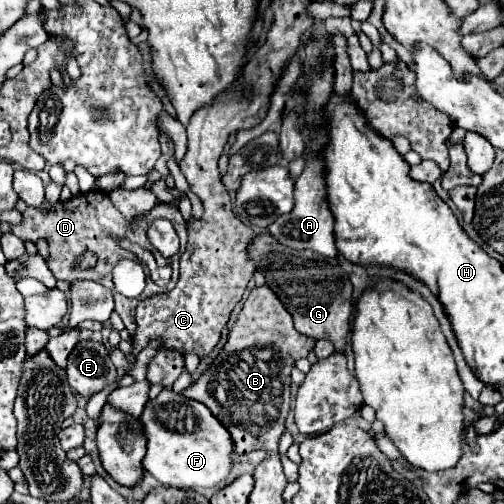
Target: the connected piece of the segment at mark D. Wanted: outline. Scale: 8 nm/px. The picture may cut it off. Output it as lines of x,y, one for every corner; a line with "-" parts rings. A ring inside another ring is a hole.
90,190
90,192
86,192
86,194
76,194
76,196
72,196
70,200
66,200
66,202
62,202
62,200
58,200
58,202
44,202
42,208
32,208
32,206
28,206
28,208
22,212
22,222
16,224
16,226
12,226
12,228
10,228
10,234
18,236
22,242
32,242
32,244
36,244
38,240
44,240
44,242
48,244
46,264
48,264
48,268
50,268
50,272
54,274
56,280
66,280
66,282
74,282
74,280
94,280
94,282
100,282
102,286
110,289
114,295
114,310
116,310
116,312
120,314
120,318
124,320
124,326
126,326
126,330
130,332
130,336
134,336
134,332
136,332
136,322
134,322
134,308
132,308
132,306
136,306
136,304
138,304
140,300
144,300
146,296
152,296
152,294
156,294
156,292
170,290
170,288
176,286
176,282
178,282
178,258
180,258
180,254
176,254
176,256
170,258
170,260
162,260
162,264
170,264
170,266
172,266
172,280
170,280
170,284
168,284
166,288
160,288
160,286
156,286
154,282
146,282
146,290
140,294
140,298
132,298
132,300
122,298
122,294
116,292
110,270
102,272
102,270
98,270
98,266
94,266
94,270
74,270
74,258
78,258
78,254
82,254
82,242
102,242
102,238
106,238
106,242
110,242
110,246
118,246
108,234
114,234
114,236
118,236
118,238
128,238
130,242
140,244
142,248
154,252
154,256
156,256
158,252
152,248
150,240
146,238
146,228
148,228
148,224
150,224
154,218
172,220
172,226
174,226
174,230
176,230
176,234
178,234
180,239
180,250
184,250
184,248
186,248
186,242
188,242
188,228
186,228
186,222
184,222
184,218
182,218
180,210
174,208
174,206
168,206
168,204
158,204
150,214
144,214
142,218
126,220
126,218
112,206
108,194
102,192
102,190
-
42,208
46,208
48,214
42,214

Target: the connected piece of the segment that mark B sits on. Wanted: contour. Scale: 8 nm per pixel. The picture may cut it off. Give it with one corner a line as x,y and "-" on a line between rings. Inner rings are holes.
268,286
254,288
228,332
228,342
222,352
182,394
202,402
238,446
252,442
252,448
262,448
272,454
278,450
278,440
290,410
290,370
298,358
306,358
314,350
314,344
312,338
294,330
290,312

